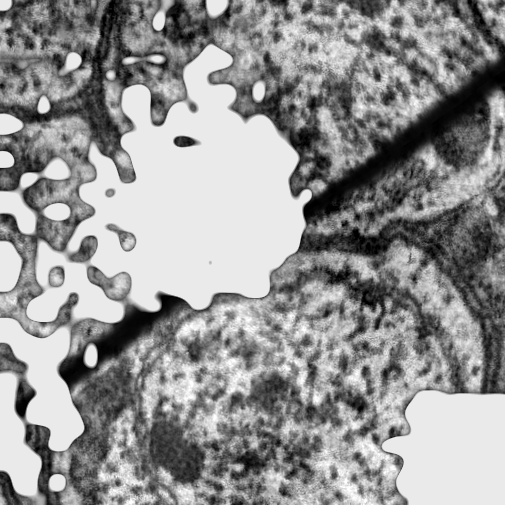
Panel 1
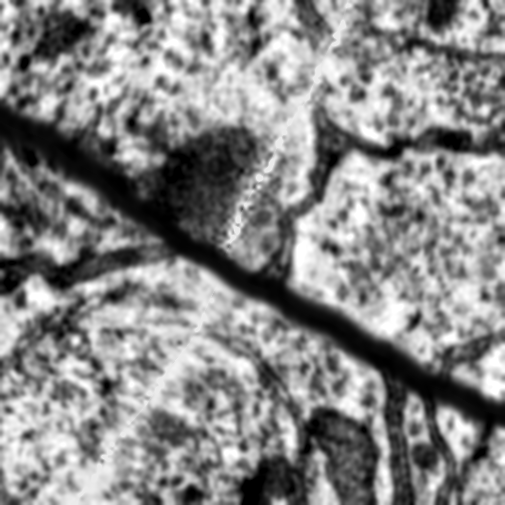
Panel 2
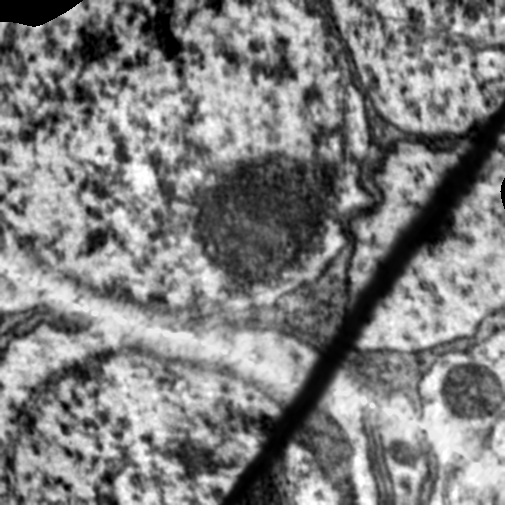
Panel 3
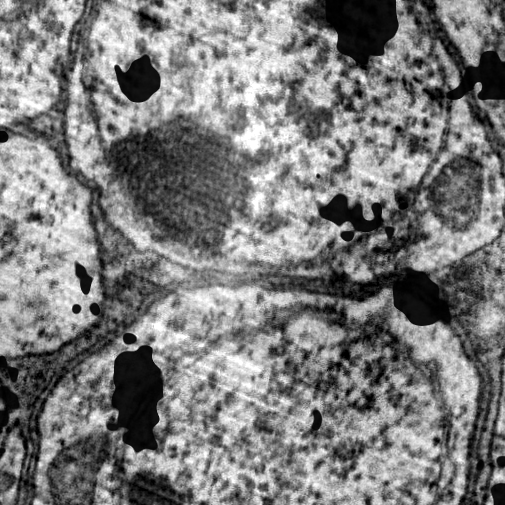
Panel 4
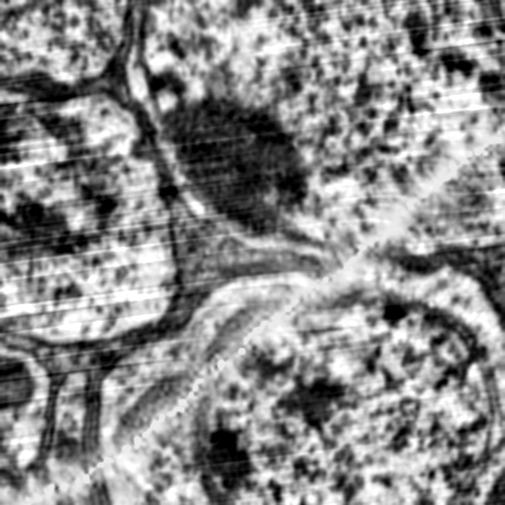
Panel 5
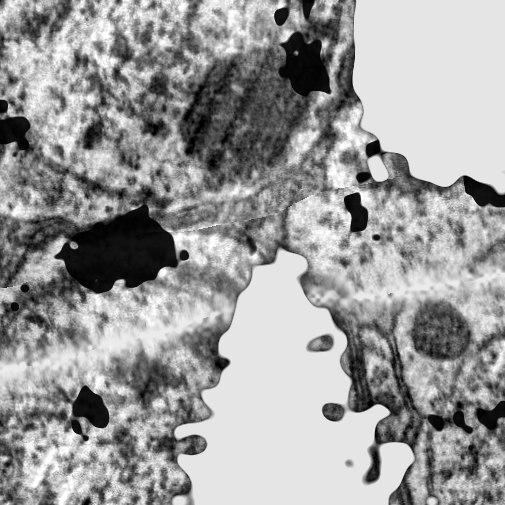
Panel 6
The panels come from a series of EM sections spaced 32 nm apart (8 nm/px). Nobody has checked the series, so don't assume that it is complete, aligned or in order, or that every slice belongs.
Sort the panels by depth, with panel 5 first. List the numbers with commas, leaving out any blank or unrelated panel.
5, 6, 3, 1, 2, 4

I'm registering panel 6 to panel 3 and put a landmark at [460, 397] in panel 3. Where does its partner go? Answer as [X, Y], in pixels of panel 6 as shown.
[431, 337]

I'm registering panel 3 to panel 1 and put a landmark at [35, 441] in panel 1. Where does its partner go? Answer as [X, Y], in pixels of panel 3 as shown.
[390, 462]

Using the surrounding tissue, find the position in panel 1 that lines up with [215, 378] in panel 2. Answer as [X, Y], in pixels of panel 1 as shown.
[217, 340]

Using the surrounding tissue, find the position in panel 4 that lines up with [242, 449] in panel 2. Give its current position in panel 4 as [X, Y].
[184, 460]

